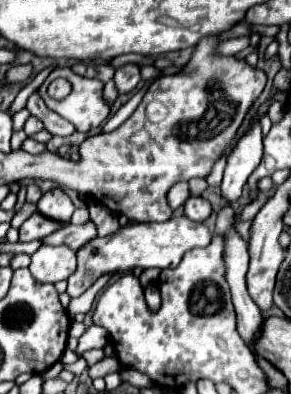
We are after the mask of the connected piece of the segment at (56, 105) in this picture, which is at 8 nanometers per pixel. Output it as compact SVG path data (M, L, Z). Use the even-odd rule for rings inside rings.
M56 66L50 72L50 76L44 80L44 84L38 88L38 94L44 98L50 110L58 112L68 122L72 122L78 132L90 132L94 128L100 128L110 114L110 106L102 98L102 88L104 88L104 82L100 80L78 76L68 66L66 68ZM56 78L66 78L72 84L72 92L64 100L52 100L46 92L48 84Z

